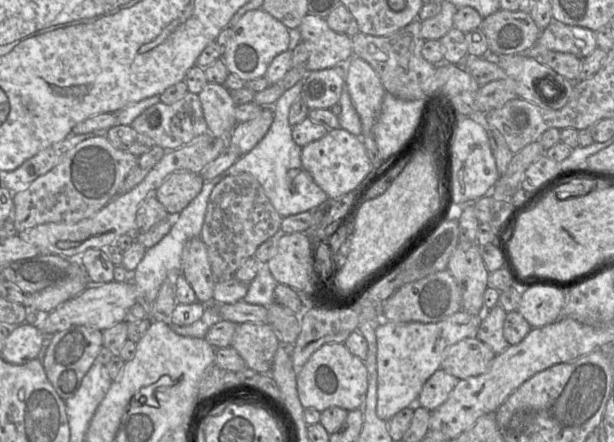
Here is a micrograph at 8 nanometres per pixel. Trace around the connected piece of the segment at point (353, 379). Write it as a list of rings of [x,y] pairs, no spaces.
[[[327,343],[319,347],[296,375],[299,400],[304,407],[319,412],[331,407],[346,411],[361,409],[367,396],[368,372],[364,361],[352,354],[344,343]]]

